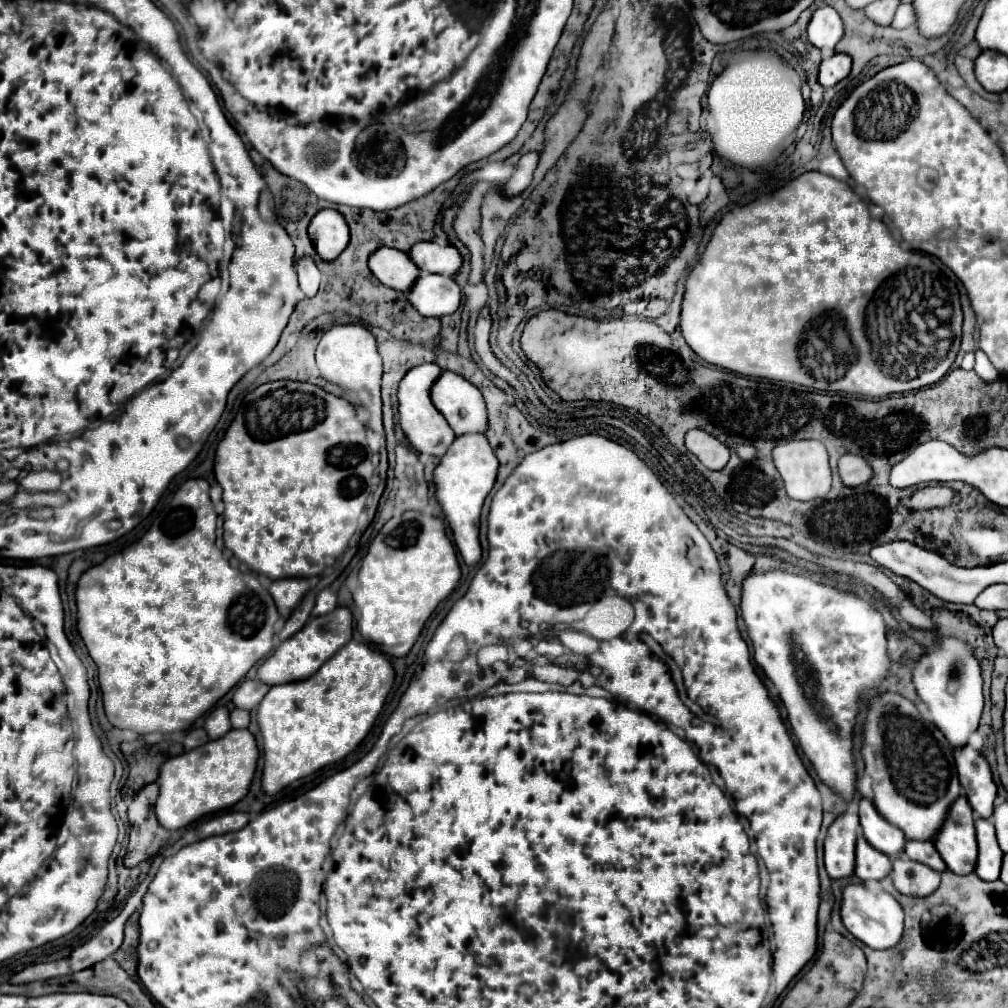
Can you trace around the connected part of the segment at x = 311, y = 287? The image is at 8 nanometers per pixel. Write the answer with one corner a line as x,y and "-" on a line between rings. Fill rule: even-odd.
302,257
296,263
296,271
298,271
300,291
304,293
304,297
314,297
320,287
320,271
318,271
316,263
310,257

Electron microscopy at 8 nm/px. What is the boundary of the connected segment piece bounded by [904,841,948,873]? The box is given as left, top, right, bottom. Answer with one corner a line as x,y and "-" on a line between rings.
908,841
904,853
906,853
912,861
924,863
924,865
928,865
930,869
934,869
934,871
938,871
938,873
942,873
942,871
948,869
948,867
944,865
940,853
936,853
936,847
934,847
932,843
928,843
928,841

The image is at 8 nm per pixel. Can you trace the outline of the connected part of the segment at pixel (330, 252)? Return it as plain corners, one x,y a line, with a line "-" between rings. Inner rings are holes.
322,209
310,221
308,237
322,261
334,261
348,245
348,225
334,209

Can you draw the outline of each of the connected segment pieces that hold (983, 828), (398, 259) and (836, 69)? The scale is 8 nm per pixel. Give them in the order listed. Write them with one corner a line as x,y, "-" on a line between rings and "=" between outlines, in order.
986,819
976,821
976,839
978,839
978,861
976,875
984,881
996,881
1000,877
1002,867
1002,849
996,845
996,833
992,823
=
380,247
374,251
368,265
382,285
388,285
396,291
408,291
416,277
420,277
420,269
416,269
408,253
390,247
=
834,53
832,57
828,57
820,63
820,75
818,75
820,85
824,85
824,87
836,85
844,77
848,77
850,67
852,67
852,59
848,55

